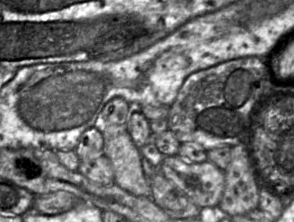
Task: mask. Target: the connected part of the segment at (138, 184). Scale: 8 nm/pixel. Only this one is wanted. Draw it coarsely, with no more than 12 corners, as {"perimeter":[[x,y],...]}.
{"perimeter":[[127,130],[105,140],[114,183],[150,197],[140,149]]}

